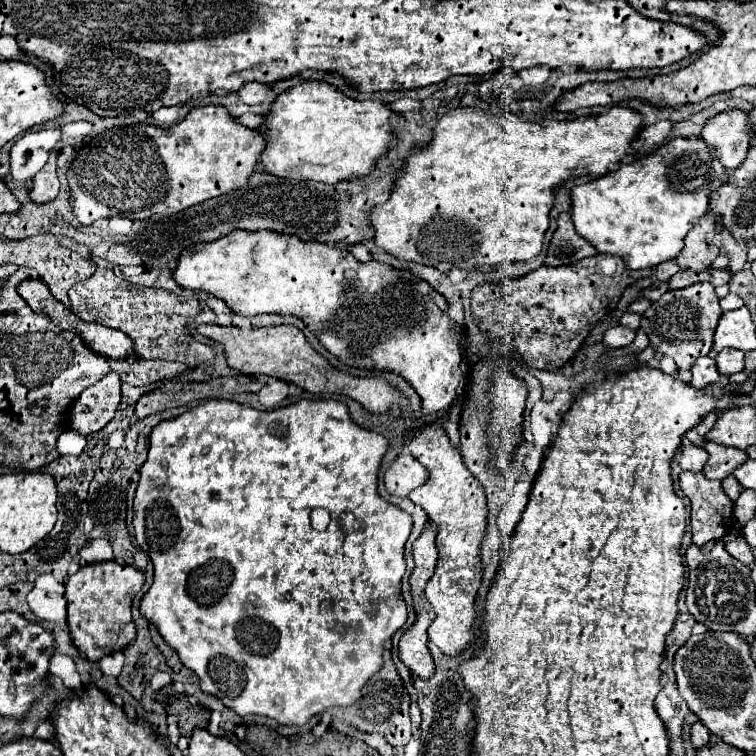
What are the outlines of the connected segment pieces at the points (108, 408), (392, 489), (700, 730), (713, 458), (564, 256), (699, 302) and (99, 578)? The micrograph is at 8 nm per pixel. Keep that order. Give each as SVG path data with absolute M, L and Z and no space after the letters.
M109 371L101 381L87 387L71 407L71 427L81 435L101 431L121 403L121 379Z
M405 451L405 453L399 453L399 457L387 469L385 487L389 495L407 497L415 487L423 485L427 479L429 479L427 469Z
M697 721L695 725L691 725L691 743L693 743L695 749L705 747L707 741L709 741L709 735L711 735L709 729L701 721Z
M705 443L705 451L709 453L709 461L703 469L703 475L707 479L725 479L727 475L731 475L743 461L747 461L747 453L743 449L735 449L735 447L723 447L719 443Z
M561 213L557 221L559 221L559 229L555 231L549 243L545 265L559 267L559 265L569 265L579 259L597 255L597 249L589 241L579 237L569 213Z
M695 283L687 289L667 291L659 301L655 301L641 319L641 327L649 335L651 345L661 355L671 355L679 367L691 369L697 357L707 355L713 345L713 333L721 317L719 297L715 295L715 287L711 283Z
M115 561L83 565L77 573L69 575L69 581L65 583L67 625L73 643L89 661L99 661L105 655L125 651L131 645L137 635L131 617L131 605L143 583L145 575L141 571Z

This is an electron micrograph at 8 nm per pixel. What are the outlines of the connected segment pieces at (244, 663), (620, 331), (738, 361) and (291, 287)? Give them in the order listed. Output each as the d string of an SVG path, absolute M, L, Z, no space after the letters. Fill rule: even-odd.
M207 401L207 403L201 403L197 405L195 409L175 417L175 419L169 419L169 421L161 421L149 435L149 457L147 461L143 463L141 467L141 479L139 479L139 485L137 485L137 493L135 493L135 503L133 503L133 525L135 525L135 539L139 543L139 547L147 553L147 557L153 561L155 565L155 581L151 585L151 589L145 593L143 601L141 601L141 615L151 621L161 637L165 639L167 645L171 645L177 653L179 653L179 659L181 663L195 671L199 675L199 681L201 681L201 689L209 695L215 695L219 697L229 709L233 709L237 715L265 715L265 717L271 717L275 719L277 723L281 725L305 725L313 715L325 711L327 707L333 707L333 705L339 705L339 707L347 707L347 705L353 705L357 699L359 699L359 693L361 693L361 687L369 681L371 675L375 675L381 665L383 665L383 643L387 639L391 639L391 635L407 621L407 607L405 607L405 601L401 597L401 579L405 575L405 543L409 539L409 533L411 533L411 527L413 527L413 521L411 521L411 515L401 511L399 507L387 503L379 493L377 493L377 475L379 475L379 467L381 467L381 459L383 455L387 453L389 449L389 441L381 435L381 433L375 433L375 431L367 431L359 425L353 423L353 419L349 417L349 409L345 403L341 401L299 401L299 403L291 403L287 407L279 407L279 409L273 409L273 411L257 411L249 405L241 405L241 403L235 403L235 401ZM315 507L325 507L331 511L331 523L327 527L325 533L317 533L313 527L311 527L311 519L309 519L309 513L315 509Z
M617 325L617 327L611 327L611 329L605 333L603 343L609 345L609 347L627 347L629 343L633 343L633 339L635 339L635 331Z
M723 349L719 355L717 355L717 367L719 367L719 373L721 375L733 375L737 371L743 371L745 369L745 353L743 351L737 351L737 349Z
M235 229L231 231L229 235L225 237L219 237L215 241L209 241L207 245L197 245L197 247L191 247L187 251L183 251L183 257L179 257L177 261L177 267L173 271L173 277L177 281L179 287L183 289L195 289L195 291L205 291L213 297L219 297L221 301L227 303L227 307L239 315L263 315L263 313L279 313L279 315L293 315L293 317L299 317L307 329L311 329L311 333L317 335L317 339L323 343L323 347L327 351L331 351L341 363L345 363L347 367L355 367L355 369L367 369L367 371L391 371L391 373L397 373L401 375L415 391L417 395L421 397L421 403L423 403L423 413L439 413L443 409L449 409L453 405L453 401L457 399L457 387L463 379L461 375L461 369L459 369L459 363L461 363L461 333L457 329L457 323L449 319L447 315L447 301L441 293L437 293L427 281L415 277L413 273L409 271L399 271L399 269L393 269L385 263L377 263L377 261L367 261L367 263L361 263L357 261L347 249L337 249L333 245L327 245L327 243L315 243L315 241L301 241L299 237L295 235L281 235L281 233L275 233L275 231L243 231L243 229ZM373 269L377 271L383 271L383 275L379 275L379 283L377 283L377 289L371 287L371 281L373 281Z

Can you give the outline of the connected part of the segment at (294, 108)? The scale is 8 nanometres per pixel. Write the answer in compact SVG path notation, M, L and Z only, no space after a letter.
M303 81L275 97L267 115L263 115L265 149L261 153L263 169L275 177L339 183L351 177L365 177L375 169L375 163L393 145L389 125L391 109L379 101L355 101L325 81Z

